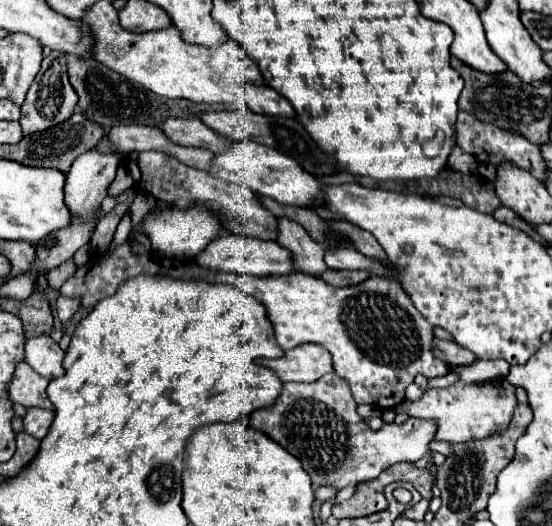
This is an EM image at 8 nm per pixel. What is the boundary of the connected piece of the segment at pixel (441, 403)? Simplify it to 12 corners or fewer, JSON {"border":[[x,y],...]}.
{"border":[[504,380],[456,382],[404,400],[432,418],[436,440],[462,444],[506,430],[518,400]]}

